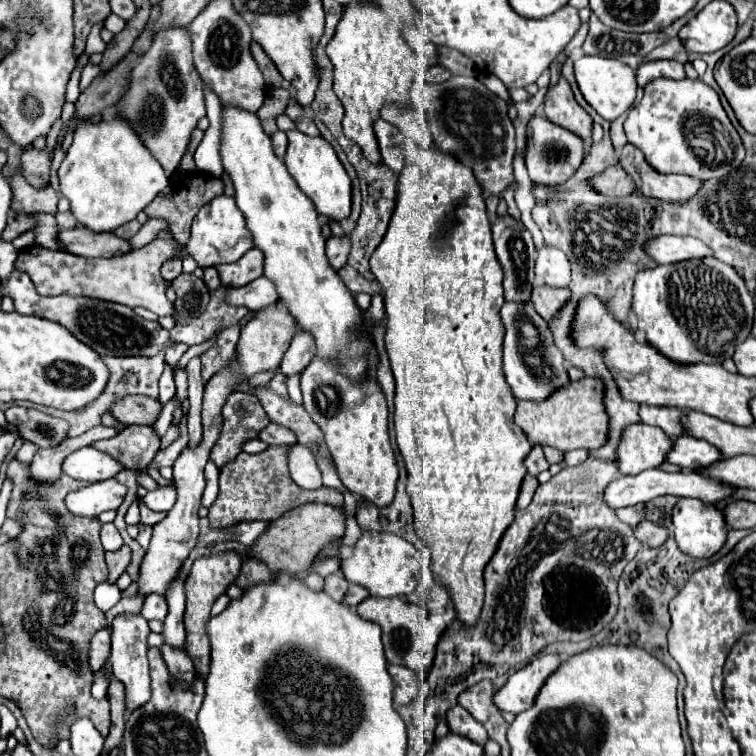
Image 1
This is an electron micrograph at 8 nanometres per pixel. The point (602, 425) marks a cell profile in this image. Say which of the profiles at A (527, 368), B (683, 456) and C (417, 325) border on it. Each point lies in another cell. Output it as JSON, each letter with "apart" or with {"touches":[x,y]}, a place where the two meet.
{"A":{"touches":[546,398]},"B":"apart","C":{"touches":[520,426]}}

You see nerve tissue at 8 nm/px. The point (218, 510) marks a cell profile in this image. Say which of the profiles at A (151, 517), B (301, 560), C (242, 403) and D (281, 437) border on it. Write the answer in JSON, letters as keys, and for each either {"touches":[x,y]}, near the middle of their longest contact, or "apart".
{"A":"apart","B":{"touches":[307,503]},"C":{"touches":[231,461]},"D":{"touches":[278,445]}}

